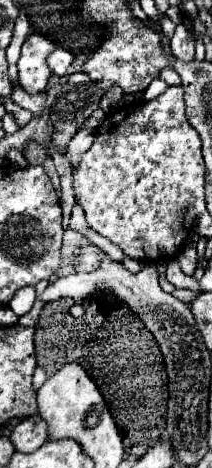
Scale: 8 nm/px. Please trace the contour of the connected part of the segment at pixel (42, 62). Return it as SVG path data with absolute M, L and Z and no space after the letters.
M33 32L23 42L17 68L19 68L19 84L27 92L37 94L45 90L47 78L51 76L51 70L47 66L47 56L53 50L57 50L57 42L39 32Z

